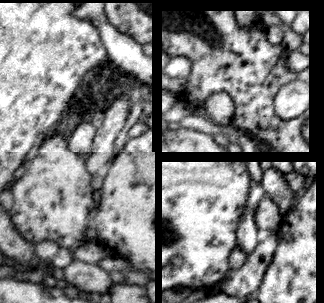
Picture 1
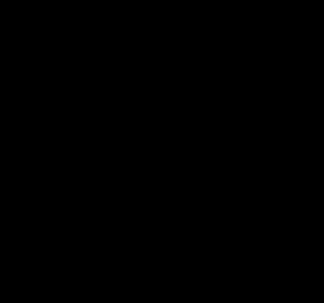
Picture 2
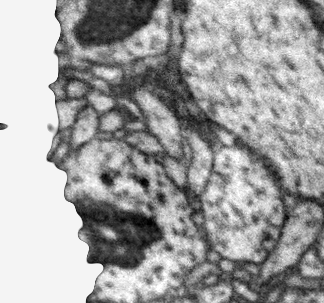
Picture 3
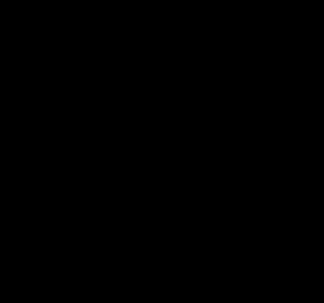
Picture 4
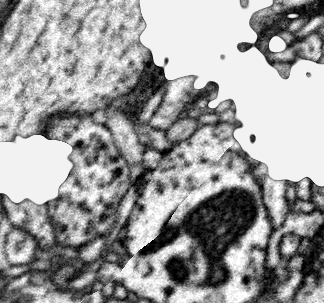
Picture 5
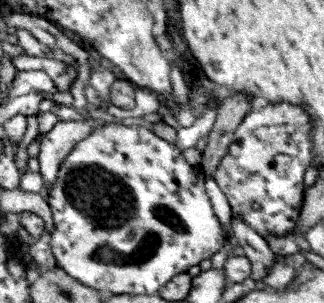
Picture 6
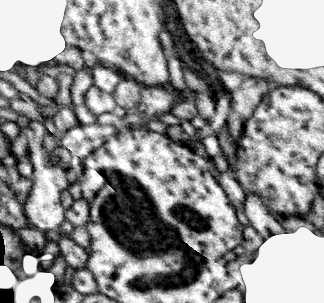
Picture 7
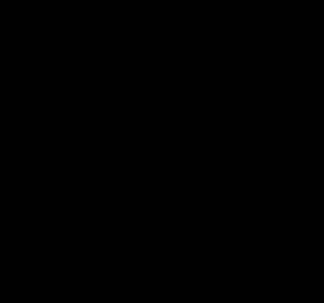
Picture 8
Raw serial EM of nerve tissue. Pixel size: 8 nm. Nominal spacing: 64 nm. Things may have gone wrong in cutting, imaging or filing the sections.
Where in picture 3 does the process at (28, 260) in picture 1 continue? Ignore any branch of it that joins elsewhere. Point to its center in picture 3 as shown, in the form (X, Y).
(298, 233)

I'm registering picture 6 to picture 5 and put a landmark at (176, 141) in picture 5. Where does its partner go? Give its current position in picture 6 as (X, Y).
(168, 138)

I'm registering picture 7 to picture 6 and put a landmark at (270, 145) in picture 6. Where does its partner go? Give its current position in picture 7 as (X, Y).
(280, 134)

